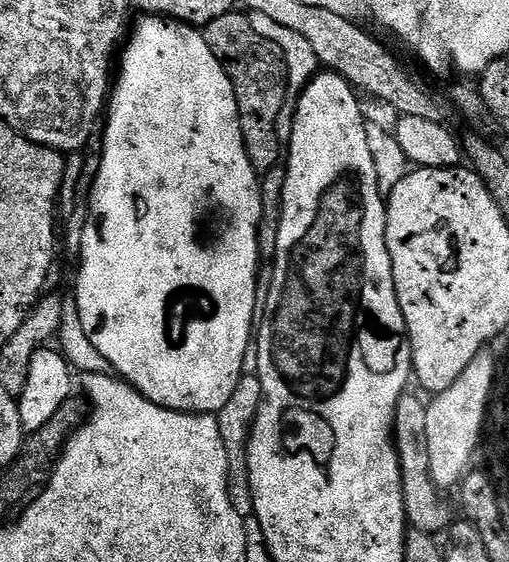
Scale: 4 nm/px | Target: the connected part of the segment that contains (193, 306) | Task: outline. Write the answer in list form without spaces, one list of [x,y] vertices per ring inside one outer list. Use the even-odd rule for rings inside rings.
[[[143,16],[140,19],[131,39],[130,34],[126,39],[128,42],[127,51],[123,54],[123,71],[120,74],[118,71],[117,81],[109,98],[109,109],[105,114],[107,131],[103,134],[103,159],[99,162],[95,187],[91,190],[91,198],[89,197],[90,217],[99,218],[99,223],[91,220],[84,228],[84,238],[81,240],[77,259],[79,279],[75,282],[73,297],[81,316],[81,328],[85,328],[85,336],[89,336],[93,348],[101,352],[104,363],[110,369],[112,366],[116,370],[112,371],[122,381],[128,382],[158,406],[180,410],[182,414],[218,415],[219,410],[229,404],[229,396],[233,396],[237,384],[245,377],[243,365],[249,362],[253,331],[257,326],[257,307],[261,302],[261,259],[257,244],[263,207],[261,178],[247,155],[233,84],[225,68],[221,68],[217,56],[213,56],[213,48],[209,48],[209,44],[203,39],[202,29],[158,16]]]

